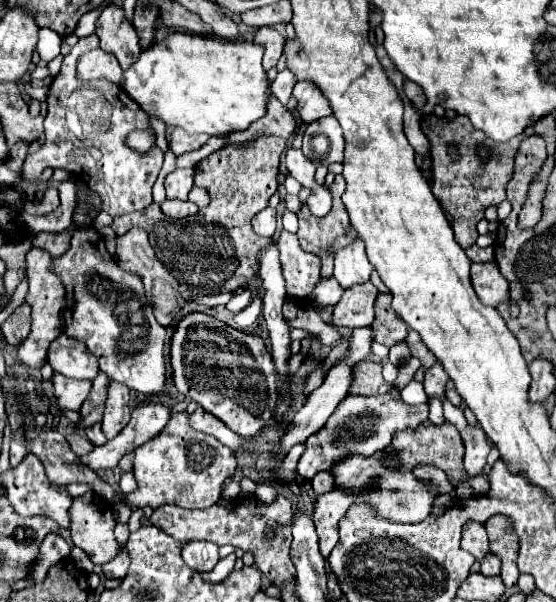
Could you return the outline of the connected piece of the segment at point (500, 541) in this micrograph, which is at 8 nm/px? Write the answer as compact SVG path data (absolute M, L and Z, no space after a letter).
M493 515L485 523L487 535L489 535L489 547L495 555L501 557L501 579L505 586L517 584L519 569L517 569L517 557L519 557L519 539L513 531L511 521L505 515Z

